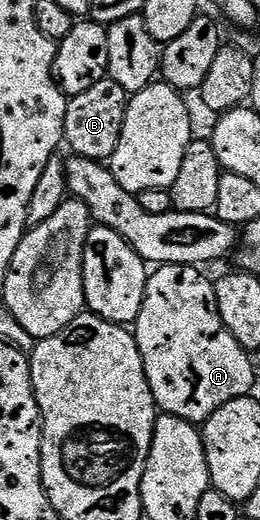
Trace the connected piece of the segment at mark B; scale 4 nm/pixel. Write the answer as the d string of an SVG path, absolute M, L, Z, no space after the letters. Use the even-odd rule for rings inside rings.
M104 80L88 87L88 91L69 98L66 102L64 115L64 131L62 136L65 144L70 144L70 153L76 157L93 161L109 162L110 156L120 143L120 131L124 131L124 115L128 104L128 95L120 83Z

